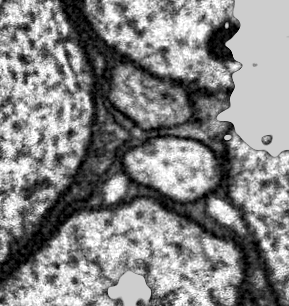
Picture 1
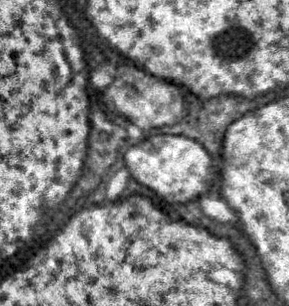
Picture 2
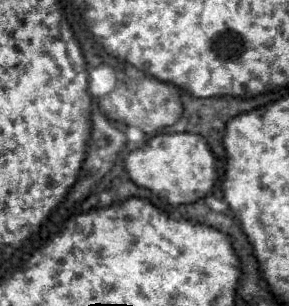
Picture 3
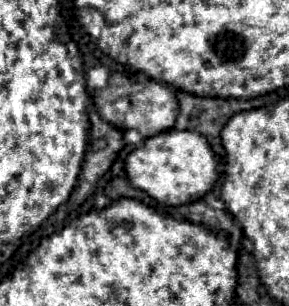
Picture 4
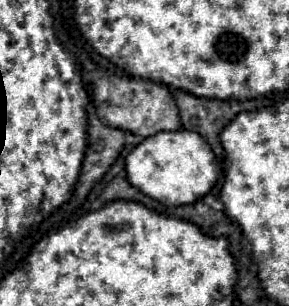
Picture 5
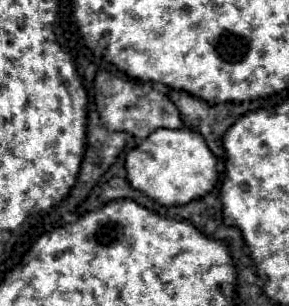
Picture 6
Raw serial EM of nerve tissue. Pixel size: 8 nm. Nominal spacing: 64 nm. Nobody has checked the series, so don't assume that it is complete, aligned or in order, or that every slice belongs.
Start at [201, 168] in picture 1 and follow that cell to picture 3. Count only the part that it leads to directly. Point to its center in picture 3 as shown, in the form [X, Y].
[179, 168]

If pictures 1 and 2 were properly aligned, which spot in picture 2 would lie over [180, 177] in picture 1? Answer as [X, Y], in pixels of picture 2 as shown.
[174, 178]

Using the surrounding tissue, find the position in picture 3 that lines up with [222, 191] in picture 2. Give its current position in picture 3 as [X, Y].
[226, 192]

